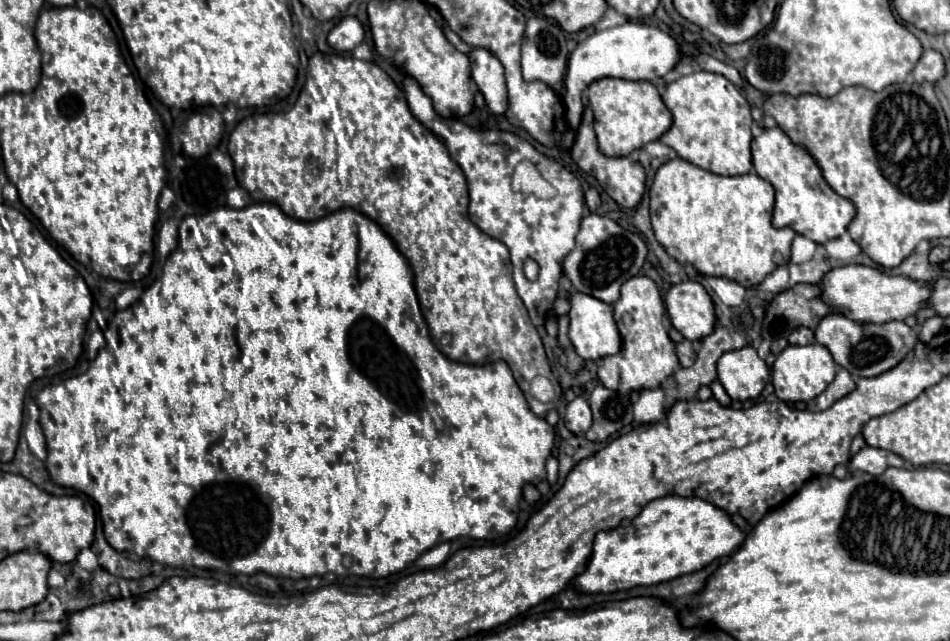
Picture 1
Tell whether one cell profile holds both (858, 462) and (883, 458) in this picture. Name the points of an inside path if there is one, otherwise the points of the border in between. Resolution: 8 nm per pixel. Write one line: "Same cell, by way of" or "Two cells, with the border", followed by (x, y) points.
Same cell, by way of (861, 460)

